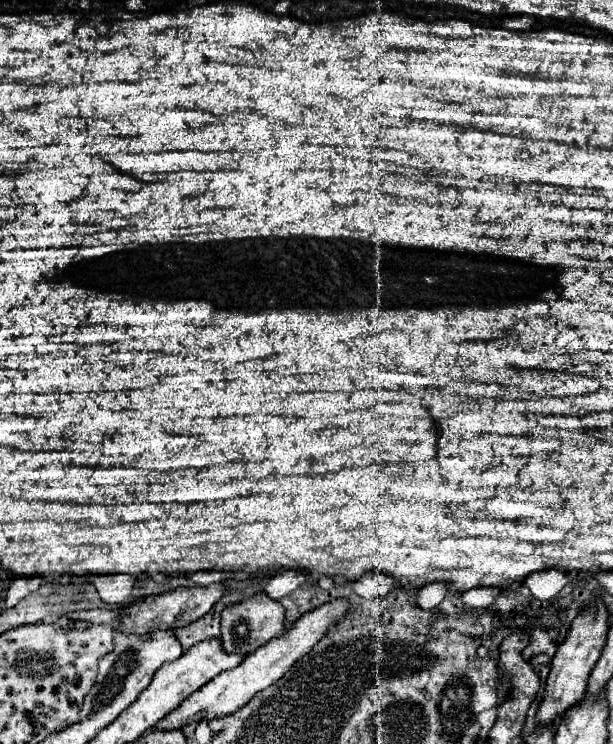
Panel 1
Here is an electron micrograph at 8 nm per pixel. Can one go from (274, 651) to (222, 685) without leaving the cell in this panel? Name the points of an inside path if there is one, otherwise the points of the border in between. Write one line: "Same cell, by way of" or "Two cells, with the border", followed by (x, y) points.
Same cell, by way of (252, 676)

